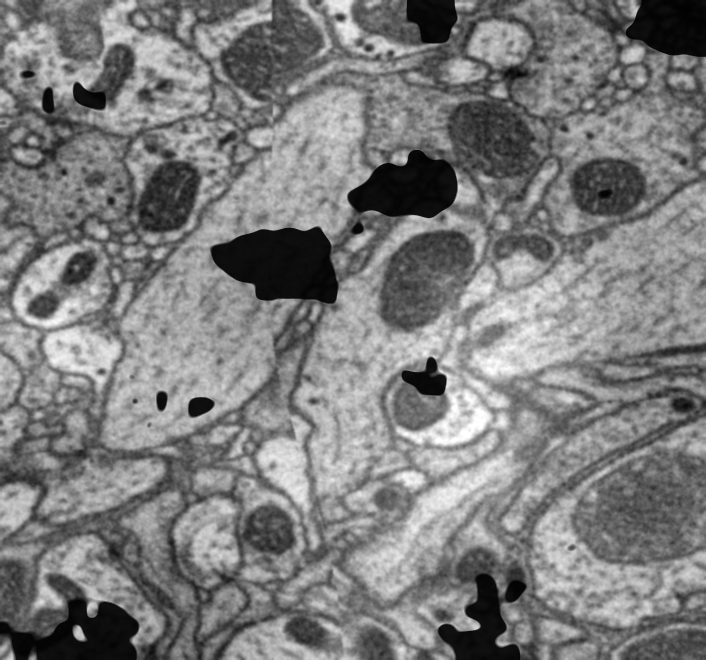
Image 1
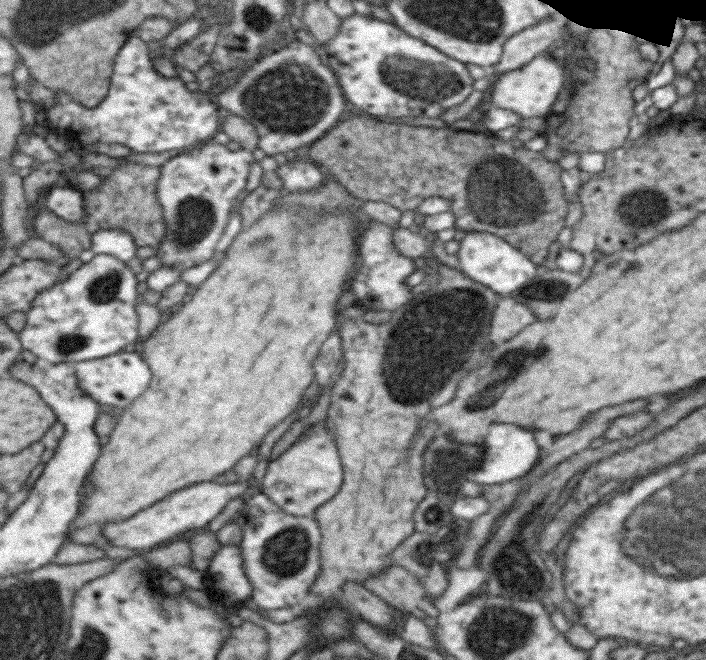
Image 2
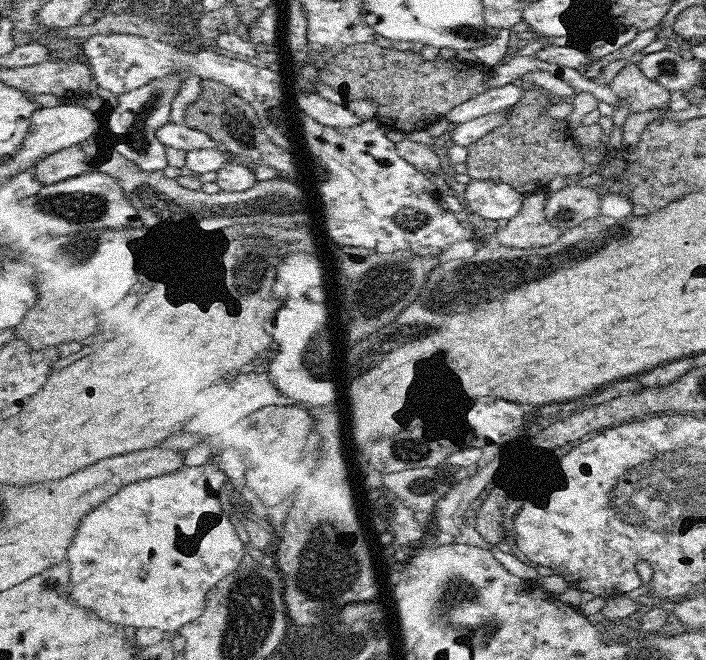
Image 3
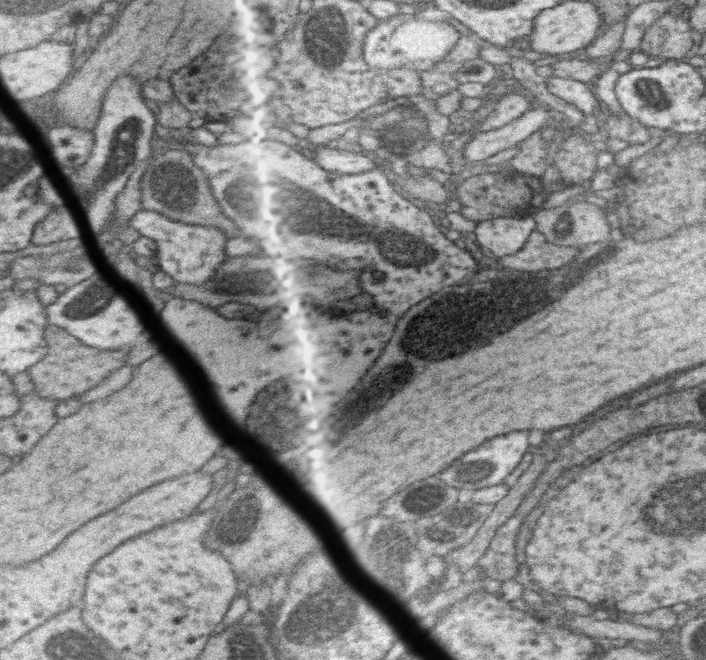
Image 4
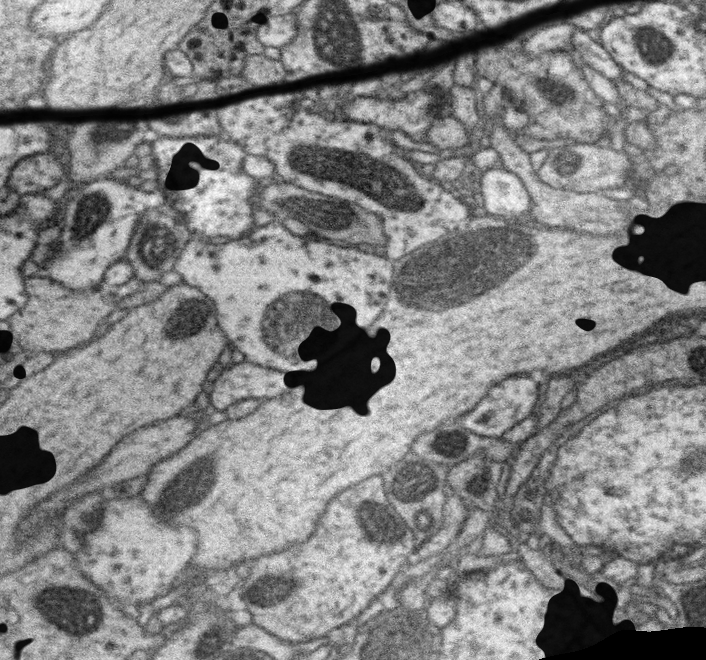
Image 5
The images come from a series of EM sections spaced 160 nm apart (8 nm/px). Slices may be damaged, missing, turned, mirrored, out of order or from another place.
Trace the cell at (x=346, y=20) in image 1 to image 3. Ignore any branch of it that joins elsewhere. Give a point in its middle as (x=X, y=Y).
(x=407, y=4)

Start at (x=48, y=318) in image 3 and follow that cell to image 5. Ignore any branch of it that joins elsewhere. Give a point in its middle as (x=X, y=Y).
(x=57, y=319)

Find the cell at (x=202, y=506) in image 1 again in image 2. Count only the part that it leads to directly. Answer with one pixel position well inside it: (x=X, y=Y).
(x=226, y=581)

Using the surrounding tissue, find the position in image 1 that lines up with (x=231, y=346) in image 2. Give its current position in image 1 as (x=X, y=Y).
(x=214, y=315)

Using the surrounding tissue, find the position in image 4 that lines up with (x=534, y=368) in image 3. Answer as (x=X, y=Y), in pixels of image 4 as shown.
(x=530, y=397)

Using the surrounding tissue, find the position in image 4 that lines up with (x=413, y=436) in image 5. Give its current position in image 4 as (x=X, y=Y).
(x=399, y=498)

